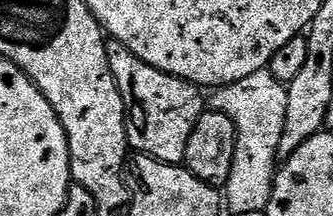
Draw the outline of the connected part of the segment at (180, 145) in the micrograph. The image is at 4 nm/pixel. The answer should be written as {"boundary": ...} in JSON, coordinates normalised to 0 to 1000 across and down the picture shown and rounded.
{"boundary":[[[318,190],[321,278],[345,352],[345,389],[375,486],[375,634],[390,699],[435,713],[480,750],[553,755],[562,648],[598,574],[598,537],[616,523],[622,472],[604,458],[607,403],[514,352],[477,315],[453,315],[417,259],[405,259],[369,204]]]}

